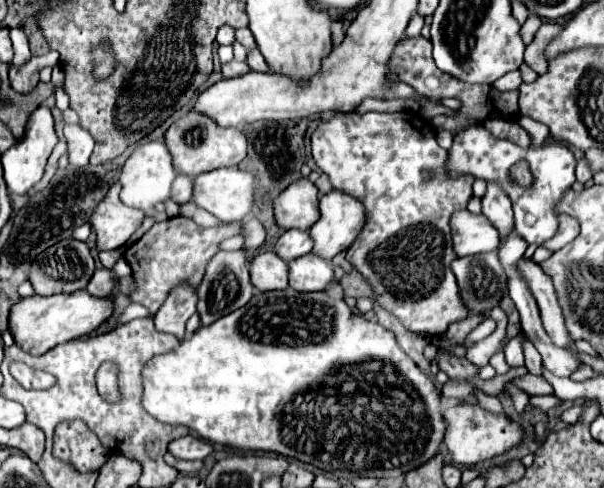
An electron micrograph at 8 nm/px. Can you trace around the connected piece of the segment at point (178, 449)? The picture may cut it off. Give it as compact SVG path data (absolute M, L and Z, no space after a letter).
M187 435L187 437L179 437L179 439L171 441L169 451L175 457L179 457L179 459L193 461L193 459L205 459L205 457L209 457L213 453L213 447L211 447L211 443L207 443L207 441L199 439L199 437Z

